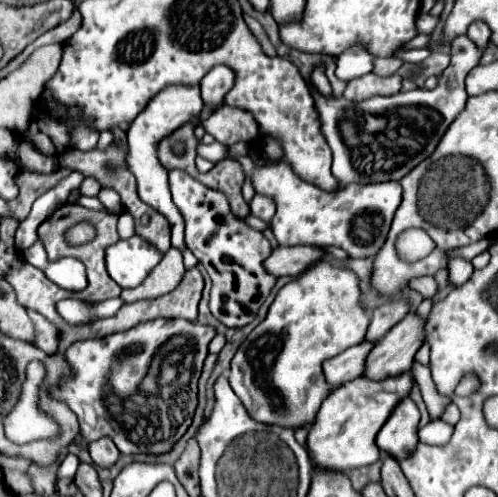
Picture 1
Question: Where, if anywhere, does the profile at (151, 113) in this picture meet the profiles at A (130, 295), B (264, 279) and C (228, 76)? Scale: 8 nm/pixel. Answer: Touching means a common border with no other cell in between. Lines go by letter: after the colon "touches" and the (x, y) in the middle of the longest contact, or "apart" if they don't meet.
A: touches (181, 255)
B: touches (181, 217)
C: touches (200, 94)

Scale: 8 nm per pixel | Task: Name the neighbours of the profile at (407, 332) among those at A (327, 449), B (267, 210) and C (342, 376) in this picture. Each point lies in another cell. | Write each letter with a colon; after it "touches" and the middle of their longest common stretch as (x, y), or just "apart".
A: touches (385, 377)
B: apart
C: touches (366, 357)

